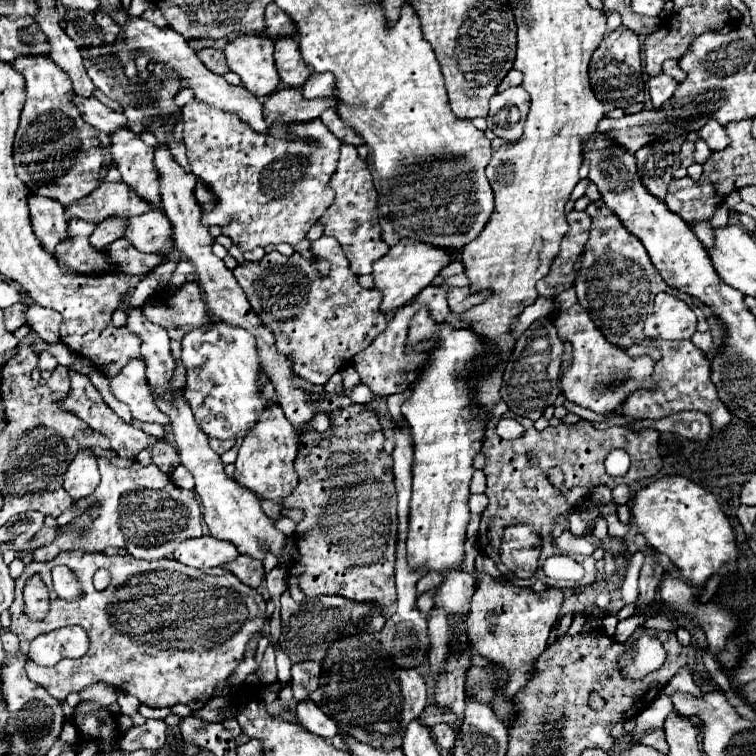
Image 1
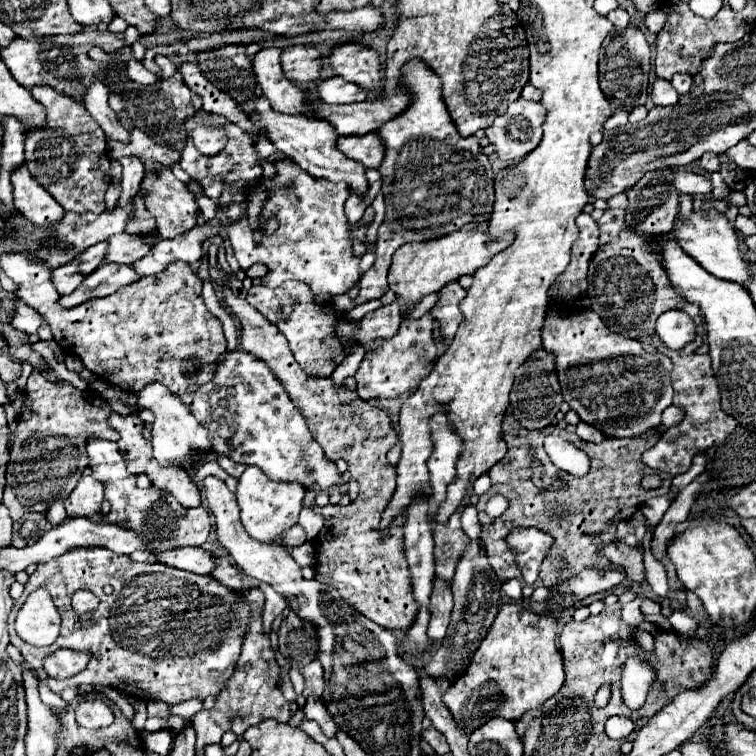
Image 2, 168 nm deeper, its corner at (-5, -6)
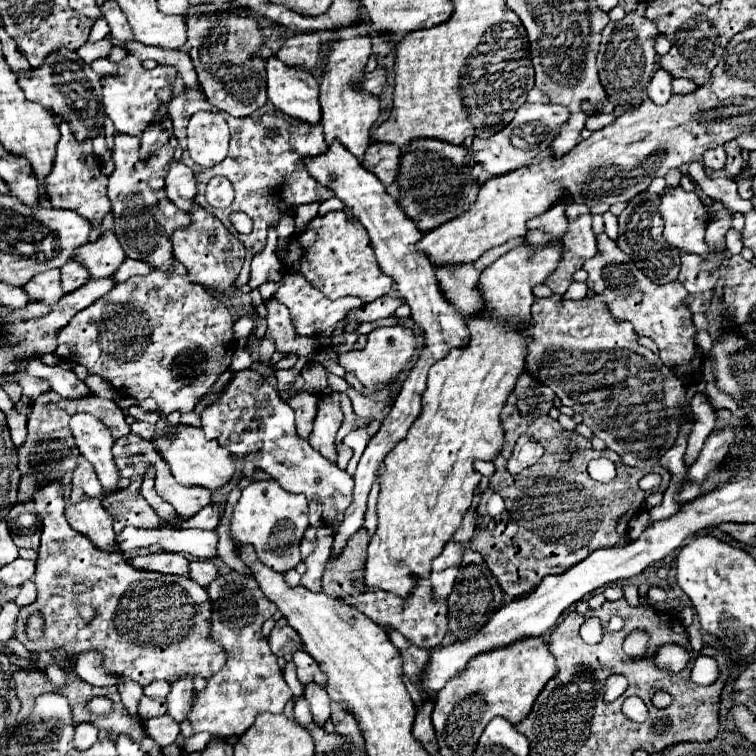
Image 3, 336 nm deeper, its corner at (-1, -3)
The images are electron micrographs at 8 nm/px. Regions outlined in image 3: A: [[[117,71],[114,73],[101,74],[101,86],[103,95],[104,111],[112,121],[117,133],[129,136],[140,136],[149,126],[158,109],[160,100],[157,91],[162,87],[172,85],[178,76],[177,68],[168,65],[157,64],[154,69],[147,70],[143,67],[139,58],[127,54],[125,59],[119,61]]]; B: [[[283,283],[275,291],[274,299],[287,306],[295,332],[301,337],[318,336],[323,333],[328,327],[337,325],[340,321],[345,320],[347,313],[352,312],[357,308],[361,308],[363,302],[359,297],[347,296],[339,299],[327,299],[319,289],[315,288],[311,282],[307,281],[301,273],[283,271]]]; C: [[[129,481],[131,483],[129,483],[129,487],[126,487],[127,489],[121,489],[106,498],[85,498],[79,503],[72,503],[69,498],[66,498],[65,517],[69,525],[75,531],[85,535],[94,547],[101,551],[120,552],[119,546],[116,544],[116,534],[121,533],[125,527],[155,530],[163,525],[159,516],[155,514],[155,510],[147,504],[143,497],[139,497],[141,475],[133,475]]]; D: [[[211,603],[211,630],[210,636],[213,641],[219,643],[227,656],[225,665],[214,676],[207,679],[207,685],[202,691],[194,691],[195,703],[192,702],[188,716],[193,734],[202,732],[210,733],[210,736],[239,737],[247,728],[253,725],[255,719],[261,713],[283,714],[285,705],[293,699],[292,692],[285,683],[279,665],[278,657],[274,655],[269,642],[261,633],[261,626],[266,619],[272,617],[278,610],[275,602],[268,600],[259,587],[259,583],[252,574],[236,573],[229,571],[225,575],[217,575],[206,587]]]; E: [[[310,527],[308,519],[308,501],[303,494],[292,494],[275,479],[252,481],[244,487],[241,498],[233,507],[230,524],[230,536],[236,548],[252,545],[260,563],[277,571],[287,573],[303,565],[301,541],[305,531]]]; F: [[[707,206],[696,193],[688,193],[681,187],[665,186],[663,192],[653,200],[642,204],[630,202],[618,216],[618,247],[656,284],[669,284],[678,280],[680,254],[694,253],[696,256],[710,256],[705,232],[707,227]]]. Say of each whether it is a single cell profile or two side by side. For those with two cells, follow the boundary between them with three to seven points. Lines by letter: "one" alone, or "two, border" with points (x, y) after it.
A: one
B: one
C: two, border (101, 499), (101, 504), (111, 517), (113, 530), (116, 533)
D: one
E: one
F: two, border (658, 195), (659, 203), (657, 210), (663, 223), (662, 236), (681, 252)

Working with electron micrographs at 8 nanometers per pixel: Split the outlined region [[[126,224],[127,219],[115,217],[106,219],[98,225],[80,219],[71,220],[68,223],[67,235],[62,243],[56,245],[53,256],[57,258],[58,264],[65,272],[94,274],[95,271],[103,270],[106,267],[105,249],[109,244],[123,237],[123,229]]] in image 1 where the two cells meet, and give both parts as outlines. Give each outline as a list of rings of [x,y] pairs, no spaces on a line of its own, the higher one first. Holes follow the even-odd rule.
[[[115,217],[100,222],[89,238],[90,246],[94,250],[105,251],[109,244],[123,237],[123,229],[126,224],[127,219]]]
[[[75,219],[68,223],[67,235],[56,245],[53,256],[61,269],[76,274],[94,274],[106,267],[105,251],[94,250],[89,238],[96,224]]]

